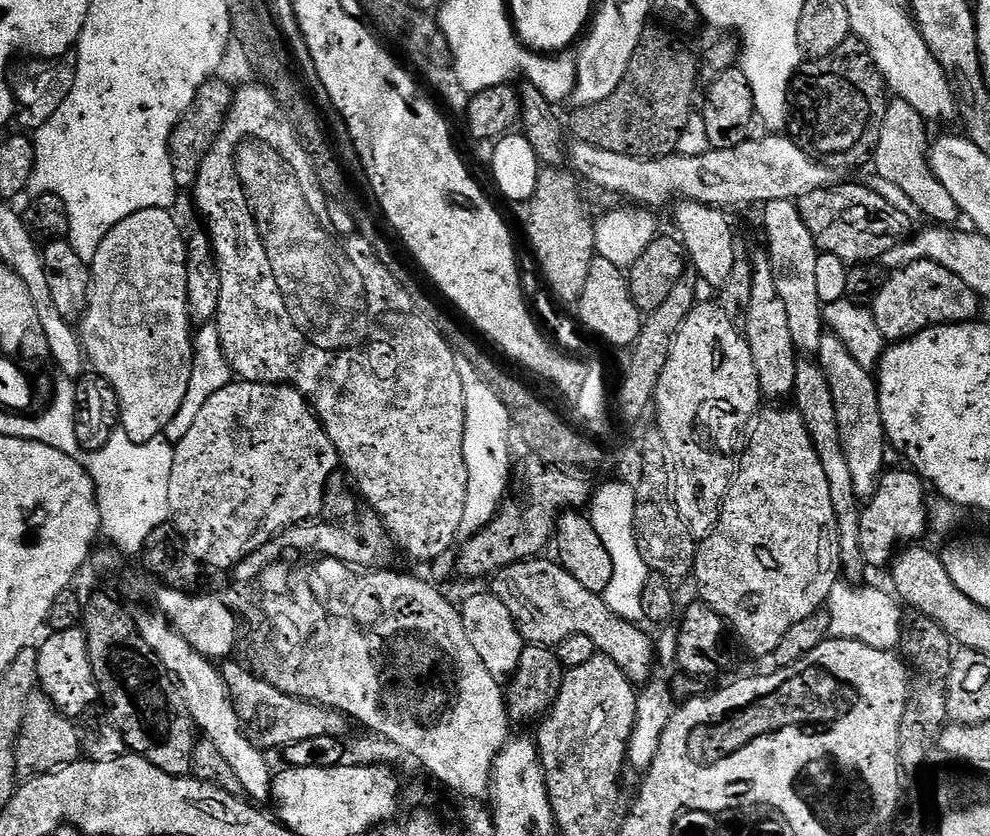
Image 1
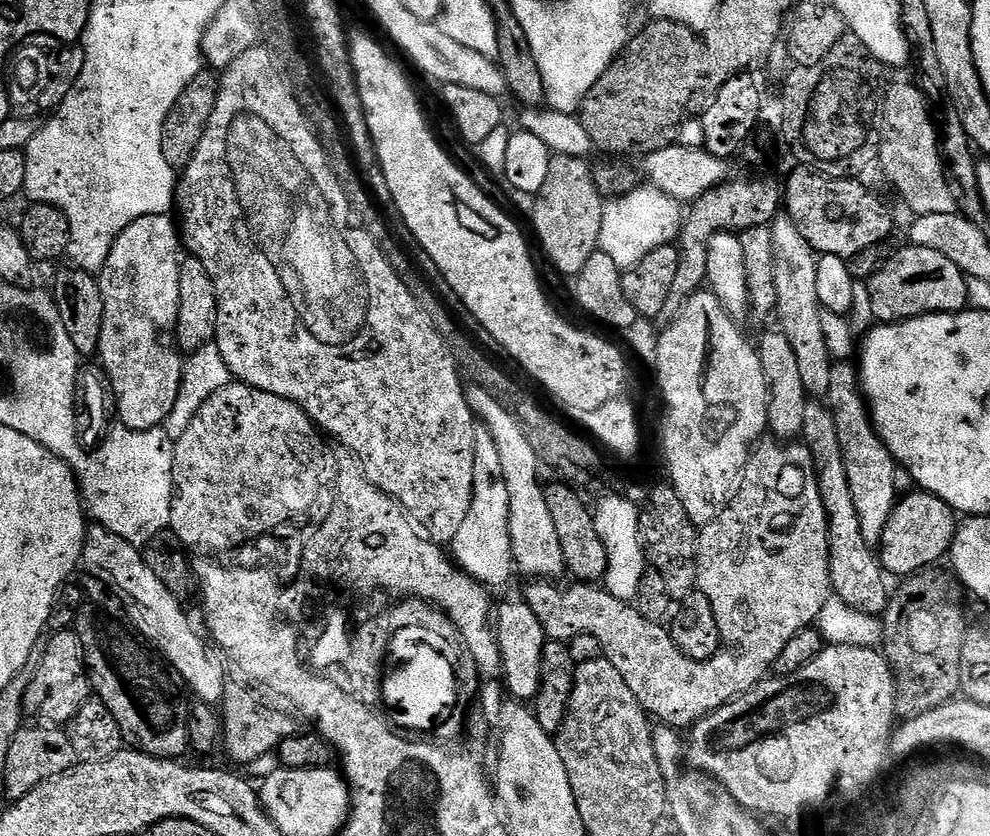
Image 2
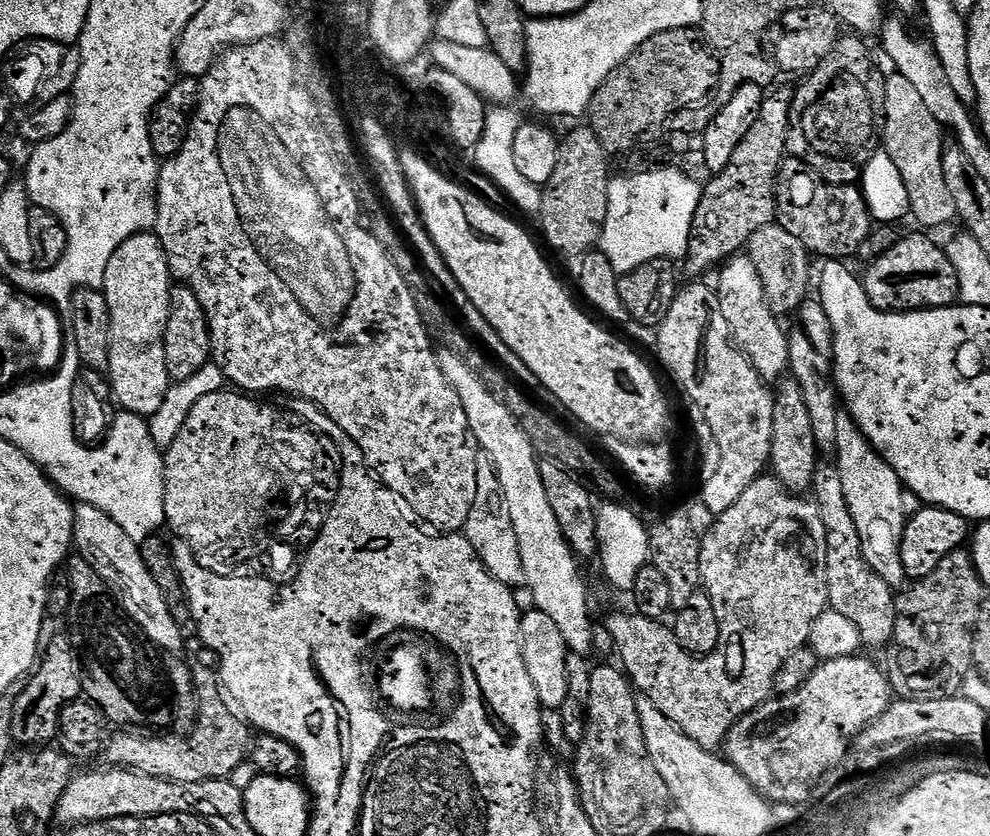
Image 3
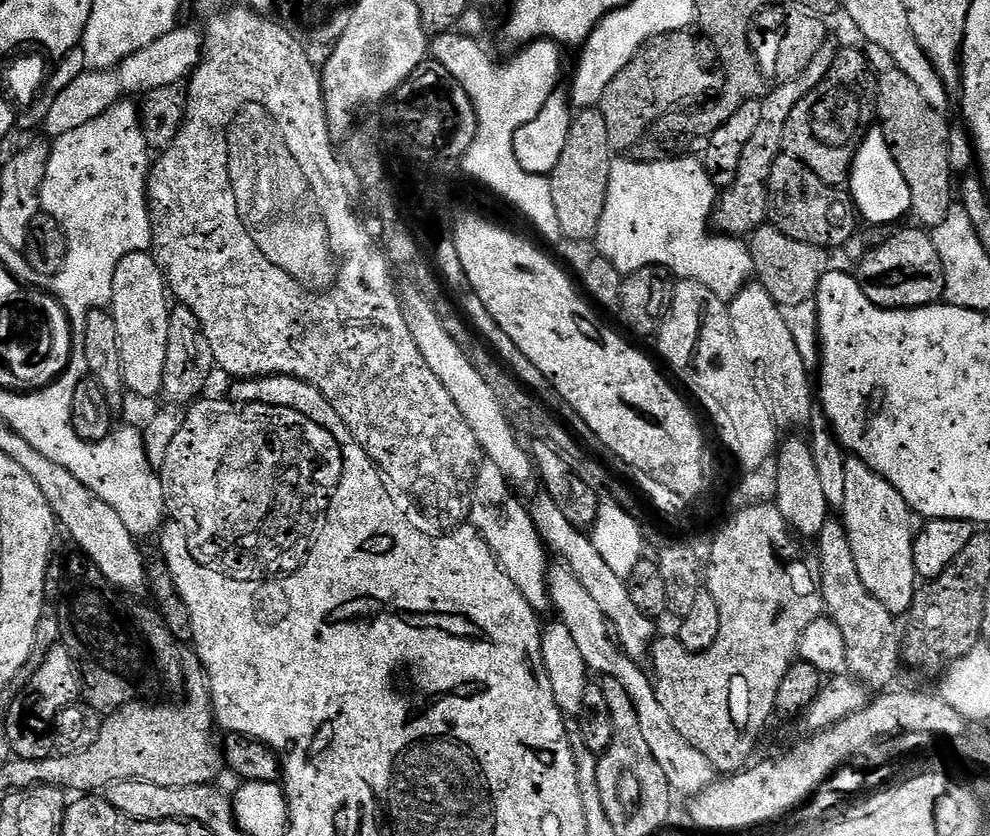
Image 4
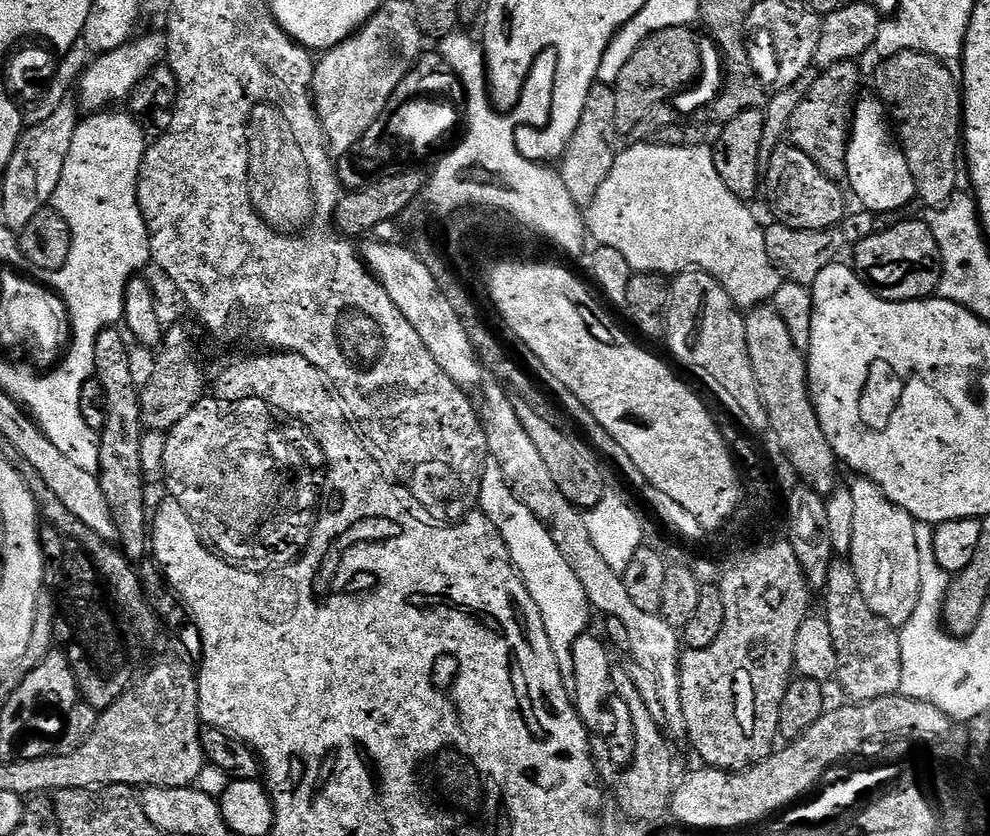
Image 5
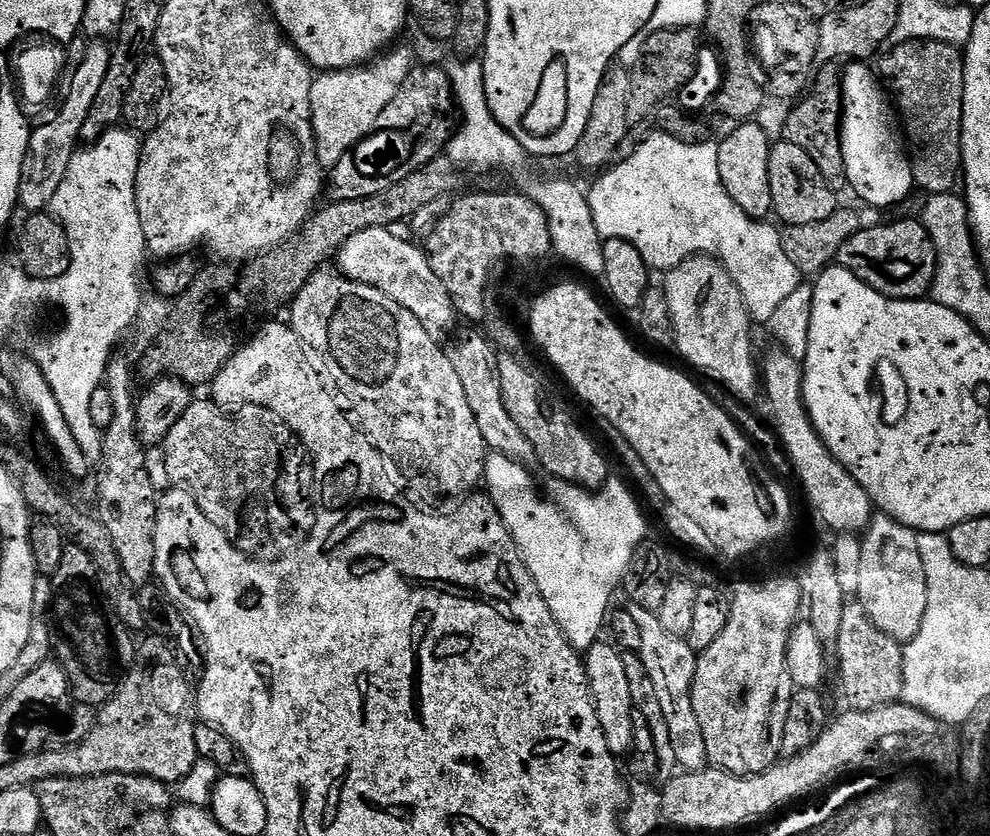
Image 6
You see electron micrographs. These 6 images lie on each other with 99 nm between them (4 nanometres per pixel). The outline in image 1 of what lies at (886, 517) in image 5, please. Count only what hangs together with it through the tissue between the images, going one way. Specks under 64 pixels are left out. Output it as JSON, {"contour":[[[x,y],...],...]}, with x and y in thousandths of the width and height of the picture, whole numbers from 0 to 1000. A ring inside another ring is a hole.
{"contour":[[[839,400],[831,402],[823,427],[834,447],[834,457],[838,457],[838,472],[842,476],[842,492],[846,495],[846,519],[851,519],[851,538],[855,538],[863,586],[866,594],[876,596],[884,591],[895,563],[895,523],[886,451],[878,441],[867,438],[859,419],[855,419],[855,414],[851,414],[851,409]]]}

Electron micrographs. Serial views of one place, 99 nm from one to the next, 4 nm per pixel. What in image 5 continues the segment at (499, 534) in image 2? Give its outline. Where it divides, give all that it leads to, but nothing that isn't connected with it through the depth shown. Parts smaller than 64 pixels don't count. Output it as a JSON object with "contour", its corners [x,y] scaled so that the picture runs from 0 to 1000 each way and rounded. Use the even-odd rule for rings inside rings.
{"contour":[[[494,549],[489,554],[487,581],[485,583],[484,611],[490,620],[499,624],[505,635],[507,648],[511,648],[511,658],[515,658],[517,676],[529,694],[535,715],[539,715],[539,725],[549,740],[552,763],[556,763],[556,778],[560,778],[560,787],[564,792],[564,801],[571,816],[580,811],[580,768],[595,755],[594,740],[600,737],[599,728],[594,720],[594,712],[584,696],[584,687],[576,682],[572,667],[560,653],[560,644],[556,644],[554,628],[527,602],[511,577],[503,553]]]}

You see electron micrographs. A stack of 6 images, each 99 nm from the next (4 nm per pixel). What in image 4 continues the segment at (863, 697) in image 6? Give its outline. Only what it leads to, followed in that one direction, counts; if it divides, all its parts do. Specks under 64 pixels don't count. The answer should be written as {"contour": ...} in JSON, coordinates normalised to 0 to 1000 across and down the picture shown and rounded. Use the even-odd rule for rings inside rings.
{"contour":[[[838,620],[834,624],[826,650],[828,706],[832,711],[835,736],[855,763],[856,803],[878,824],[896,824],[900,819],[897,817],[908,806],[909,797],[911,798],[911,751],[905,748],[908,746],[906,738],[895,730],[895,725],[891,725],[891,720],[887,720],[887,715],[883,715],[879,706],[875,706],[871,690],[867,687],[867,672],[863,672],[863,658],[859,658],[857,640],[847,621]]]}

